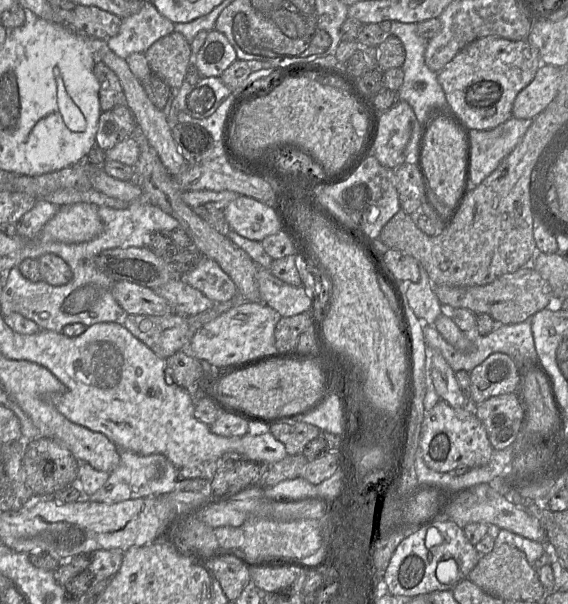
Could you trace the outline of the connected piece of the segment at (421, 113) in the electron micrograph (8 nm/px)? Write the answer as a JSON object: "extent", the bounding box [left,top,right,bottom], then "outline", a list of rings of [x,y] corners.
{"extent":[390,21,452,135],"outline":[[[392,21],[390,34],[399,38],[405,49],[405,61],[401,67],[404,72],[404,79],[401,87],[398,90],[399,100],[406,101],[414,110],[417,120],[423,128],[423,135],[426,129],[440,116],[452,112],[447,105],[446,95],[439,84],[438,73],[430,70],[425,63],[425,51],[429,40],[417,34],[417,23],[402,23],[399,21]]]}

